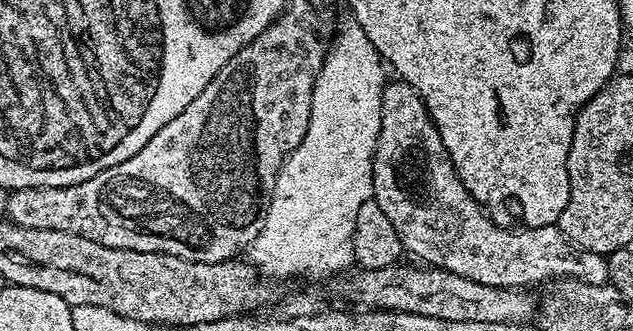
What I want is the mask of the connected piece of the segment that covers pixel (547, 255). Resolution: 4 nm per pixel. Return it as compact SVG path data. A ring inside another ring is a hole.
M404 81L386 82L385 88L381 91L381 128L379 129L379 137L377 138L377 148L373 154L373 198L376 199L379 209L383 209L383 213L387 213L391 225L395 225L395 233L399 233L399 241L402 248L406 252L409 251L414 255L414 260L420 261L422 264L432 267L442 267L444 271L451 273L459 273L459 277L471 277L471 281L479 281L479 285L491 285L492 287L517 287L520 289L529 289L534 285L532 283L545 283L548 279L552 281L564 281L567 279L578 279L583 283L591 285L603 285L609 283L609 261L608 258L599 253L591 253L587 249L577 247L564 233L560 227L554 225L551 227L531 227L524 225L518 226L518 231L508 231L505 227L500 227L497 223L492 223L485 216L486 208L478 203L477 198L465 188L463 181L459 177L459 173L453 168L453 162L449 156L449 148L443 145L443 137L439 137L439 129L433 124L433 119L429 115L428 109L425 107L423 97L419 97L410 83Z

